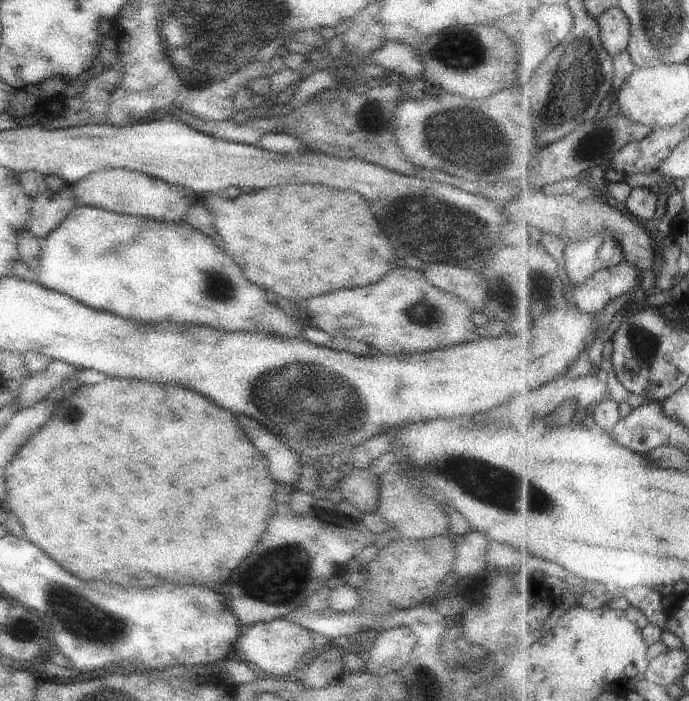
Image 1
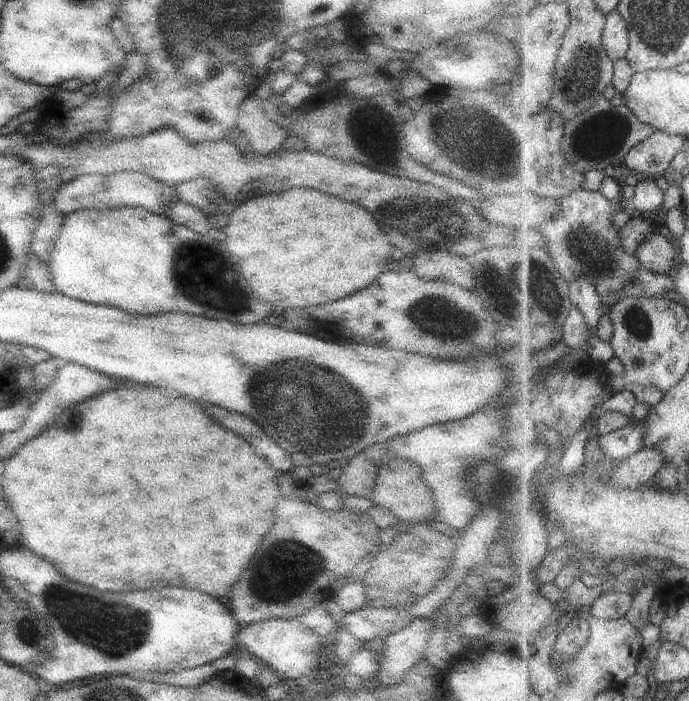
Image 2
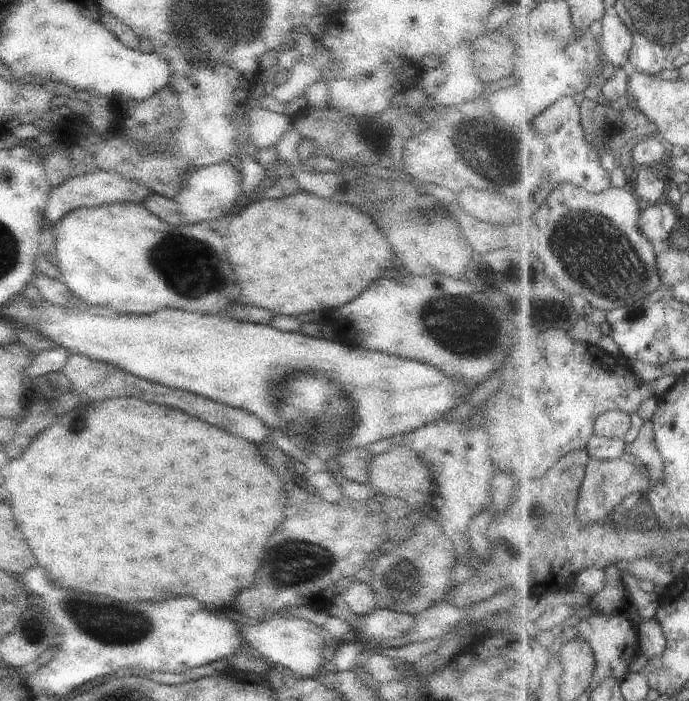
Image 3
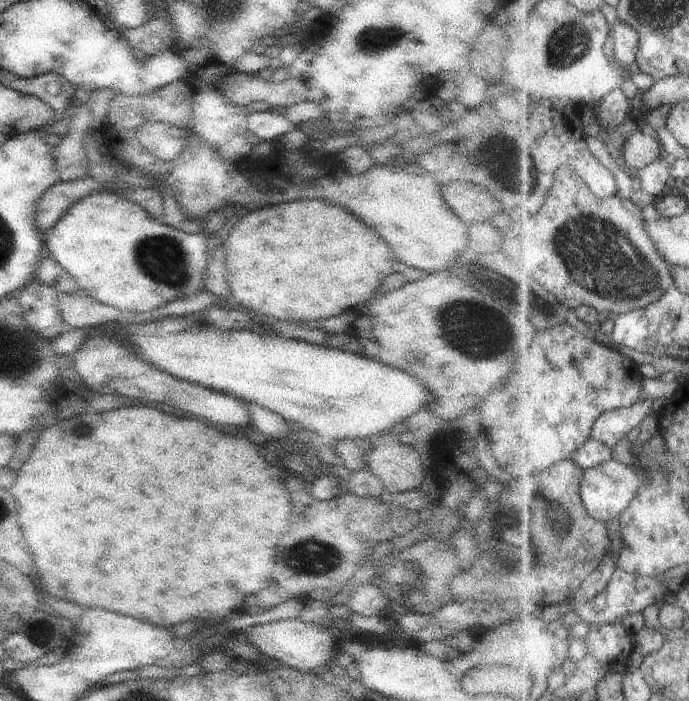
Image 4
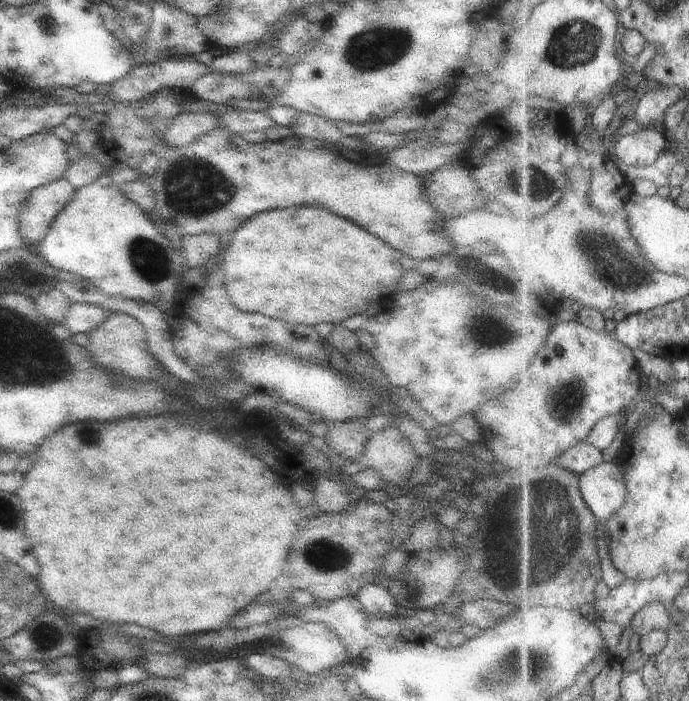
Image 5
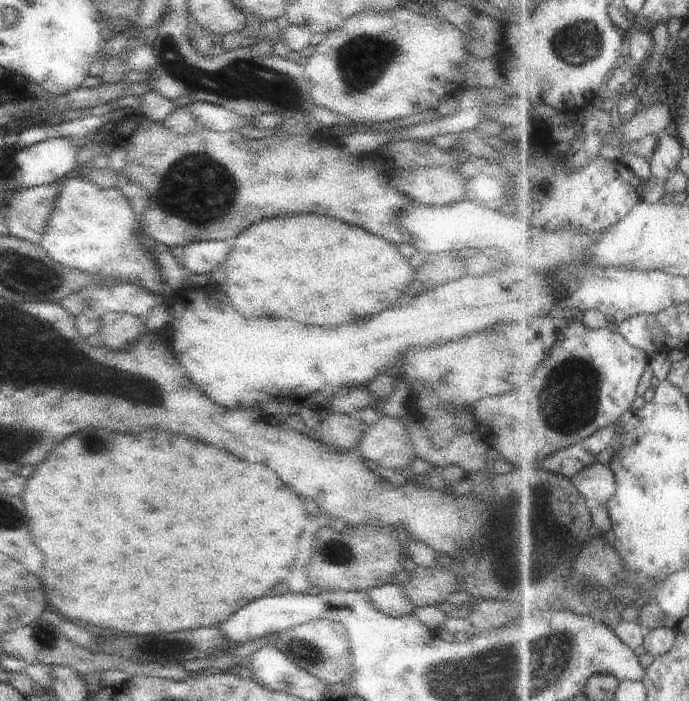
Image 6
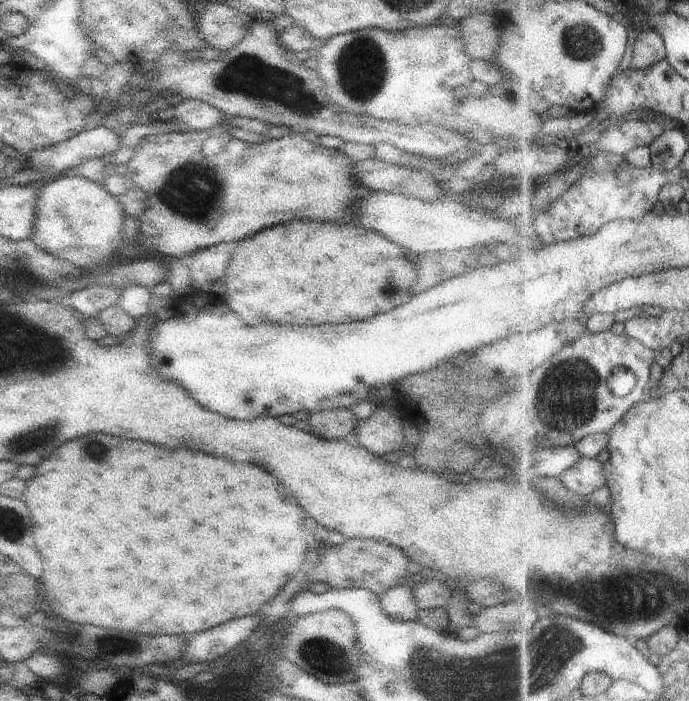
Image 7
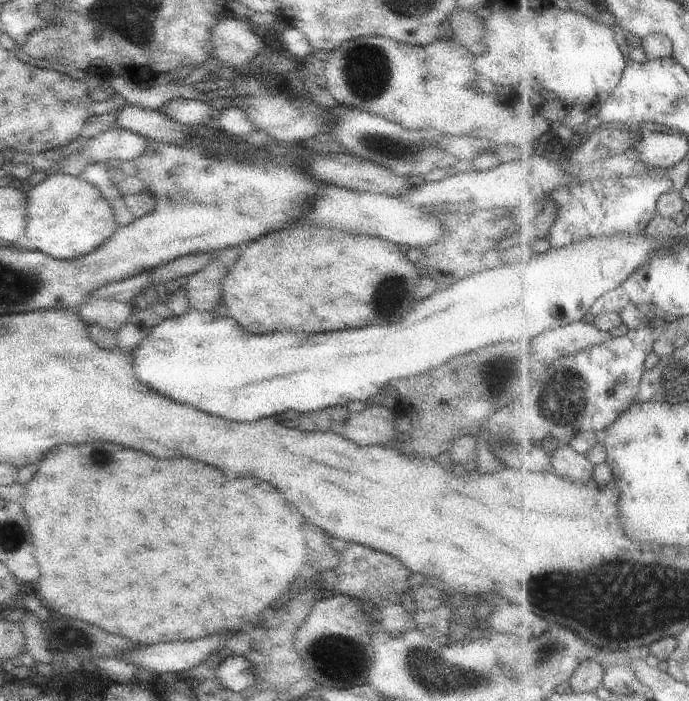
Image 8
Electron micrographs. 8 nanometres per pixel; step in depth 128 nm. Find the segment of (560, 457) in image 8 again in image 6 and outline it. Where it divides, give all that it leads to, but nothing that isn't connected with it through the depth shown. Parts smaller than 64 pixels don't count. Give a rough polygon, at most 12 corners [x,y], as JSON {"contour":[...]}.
{"contour":[[599,461],[571,478],[590,509],[617,492],[609,464]]}

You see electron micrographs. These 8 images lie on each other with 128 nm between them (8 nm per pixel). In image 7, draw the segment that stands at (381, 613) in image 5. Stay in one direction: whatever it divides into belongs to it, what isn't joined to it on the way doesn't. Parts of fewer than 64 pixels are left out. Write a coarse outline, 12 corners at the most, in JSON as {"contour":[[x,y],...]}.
{"contour":[[409,583],[386,589],[381,611],[393,620],[416,620]]}

